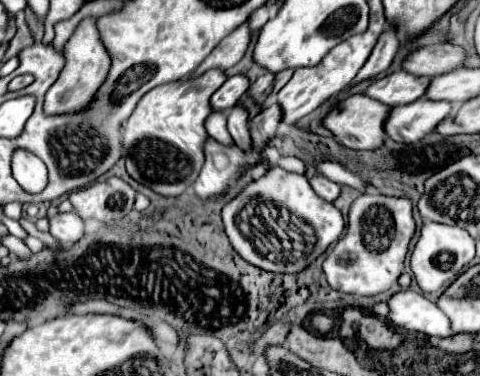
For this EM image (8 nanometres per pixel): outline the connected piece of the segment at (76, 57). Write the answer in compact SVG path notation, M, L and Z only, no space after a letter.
M85 18L77 30L73 32L73 36L67 40L65 44L65 68L61 70L57 82L49 88L47 96L45 96L45 112L47 114L65 114L65 112L75 112L75 110L83 110L85 106L91 104L95 92L99 90L99 86L103 84L109 66L111 66L111 58L105 50L105 46L101 46L101 38L97 38L99 32L95 28L95 18Z

